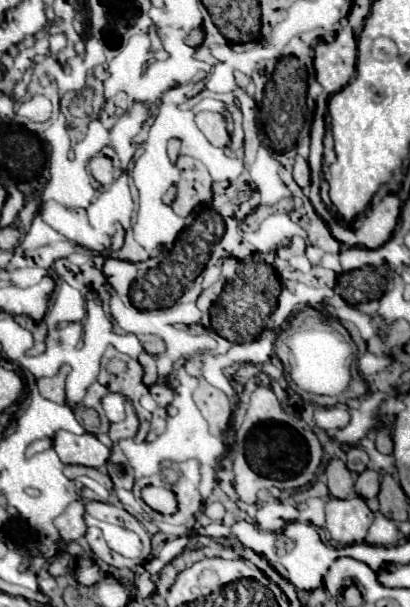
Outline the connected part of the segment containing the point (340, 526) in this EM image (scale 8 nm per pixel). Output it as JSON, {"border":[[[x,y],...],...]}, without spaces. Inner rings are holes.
{"border":[[[360,496],[326,502],[326,530],[338,544],[362,544],[374,514]]]}

